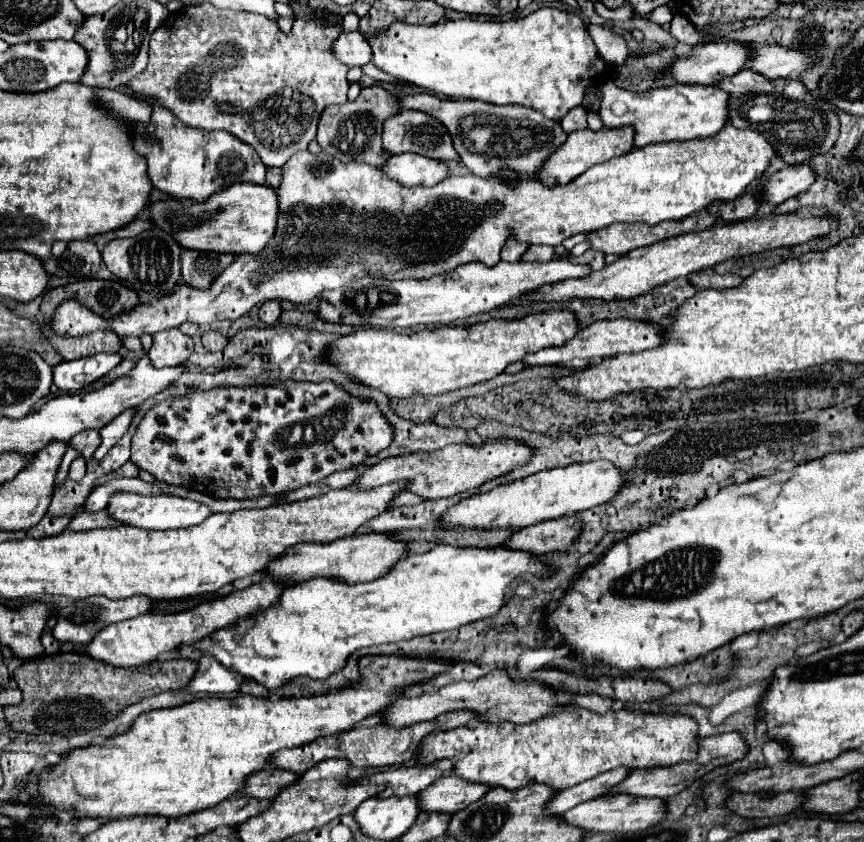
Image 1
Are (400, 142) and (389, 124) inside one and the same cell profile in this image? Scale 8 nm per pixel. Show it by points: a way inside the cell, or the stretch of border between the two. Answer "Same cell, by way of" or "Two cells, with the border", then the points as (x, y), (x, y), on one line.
Same cell, by way of (391, 135)

